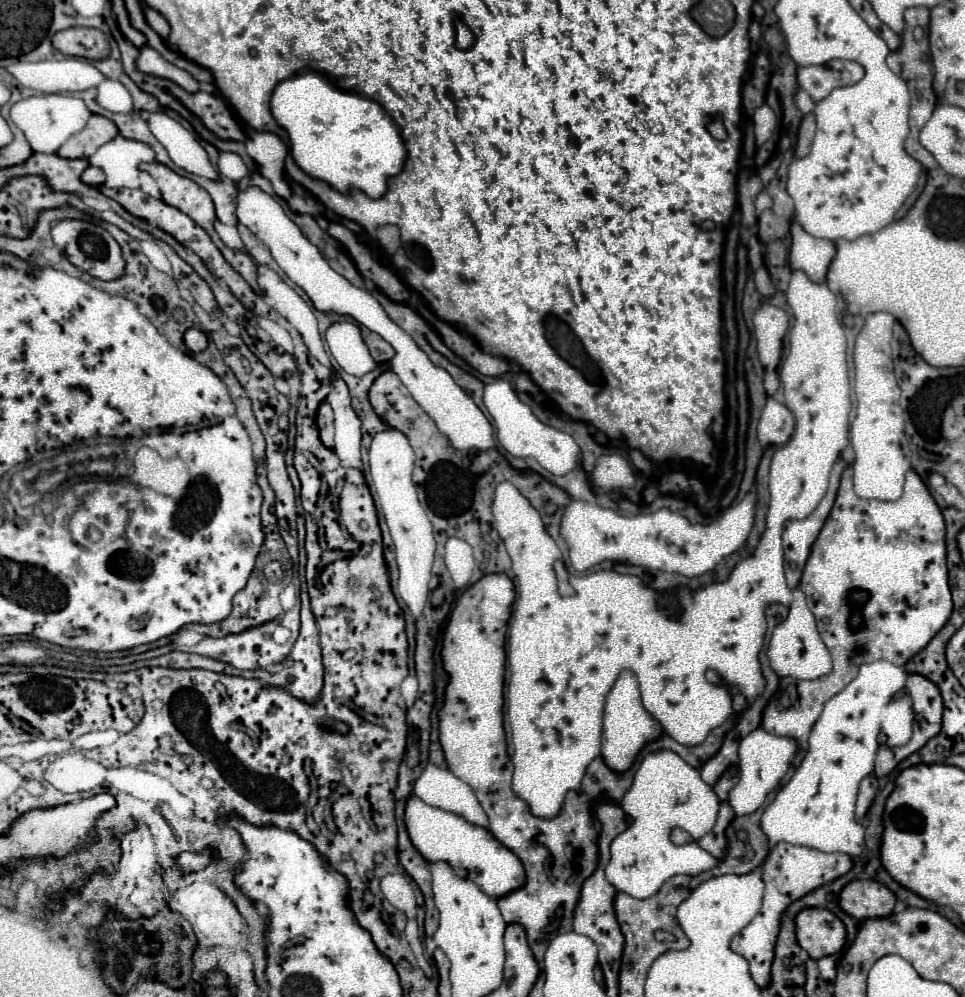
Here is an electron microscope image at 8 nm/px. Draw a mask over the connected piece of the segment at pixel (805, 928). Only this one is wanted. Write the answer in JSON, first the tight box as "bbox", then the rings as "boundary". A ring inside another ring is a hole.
{"bbox":[796,908,846,960],"boundary":[[[804,908],[796,916],[796,940],[818,960],[828,954],[836,954],[846,940],[846,930],[840,918],[822,908]]]}

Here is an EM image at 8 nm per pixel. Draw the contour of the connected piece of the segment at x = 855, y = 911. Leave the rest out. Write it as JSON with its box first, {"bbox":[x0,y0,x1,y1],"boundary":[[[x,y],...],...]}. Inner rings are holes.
{"bbox":[840,880,896,918],"boundary":[[[852,880],[840,892],[840,908],[858,918],[890,916],[896,896],[876,880]]]}

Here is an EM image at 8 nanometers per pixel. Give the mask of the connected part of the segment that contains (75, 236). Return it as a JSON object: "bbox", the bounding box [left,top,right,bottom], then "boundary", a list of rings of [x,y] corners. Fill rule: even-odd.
{"bbox":[52,220,124,280],"boundary":[[[60,220],[52,226],[52,240],[56,244],[56,248],[80,270],[86,270],[88,274],[102,278],[102,280],[112,280],[122,276],[124,272],[124,258],[120,252],[118,242],[114,242],[114,238],[100,228],[94,222],[88,220]]]}

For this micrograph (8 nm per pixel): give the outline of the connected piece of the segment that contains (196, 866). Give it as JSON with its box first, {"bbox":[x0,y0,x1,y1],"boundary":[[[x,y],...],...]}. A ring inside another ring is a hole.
{"bbox":[176,850,212,872],"boundary":[[[206,850],[202,854],[190,854],[190,852],[182,852],[176,862],[186,870],[186,872],[192,872],[192,870],[202,870],[206,864],[212,862],[212,852]]]}

